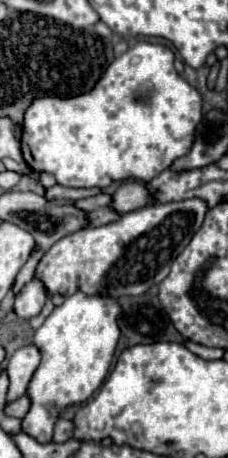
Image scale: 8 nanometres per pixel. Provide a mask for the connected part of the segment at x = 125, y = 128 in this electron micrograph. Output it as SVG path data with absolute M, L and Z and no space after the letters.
M143 41L119 55L89 93L65 99L41 97L33 101L25 111L23 121L23 159L33 171L51 173L57 183L65 187L105 189L115 181L127 179L147 183L161 171L169 169L177 157L189 153L189 145L193 145L193 129L203 117L201 107L201 93L177 75L173 67L173 53L165 45Z

